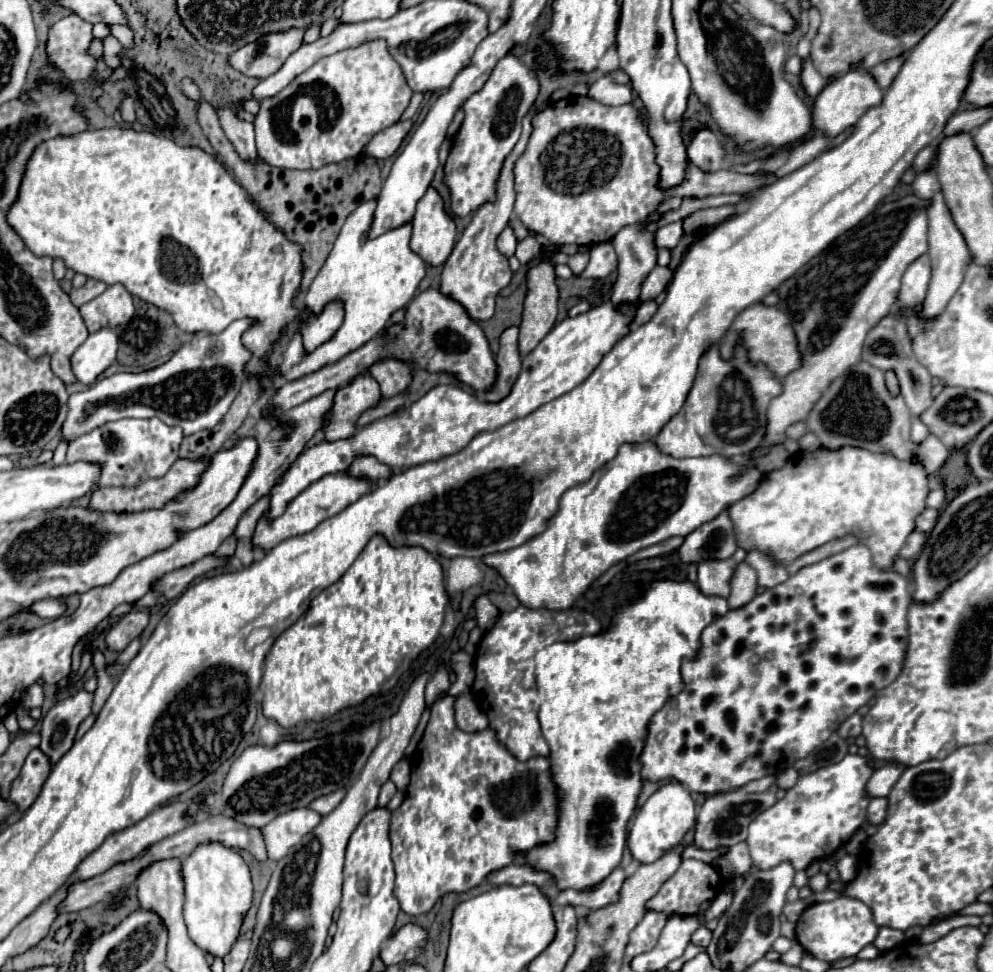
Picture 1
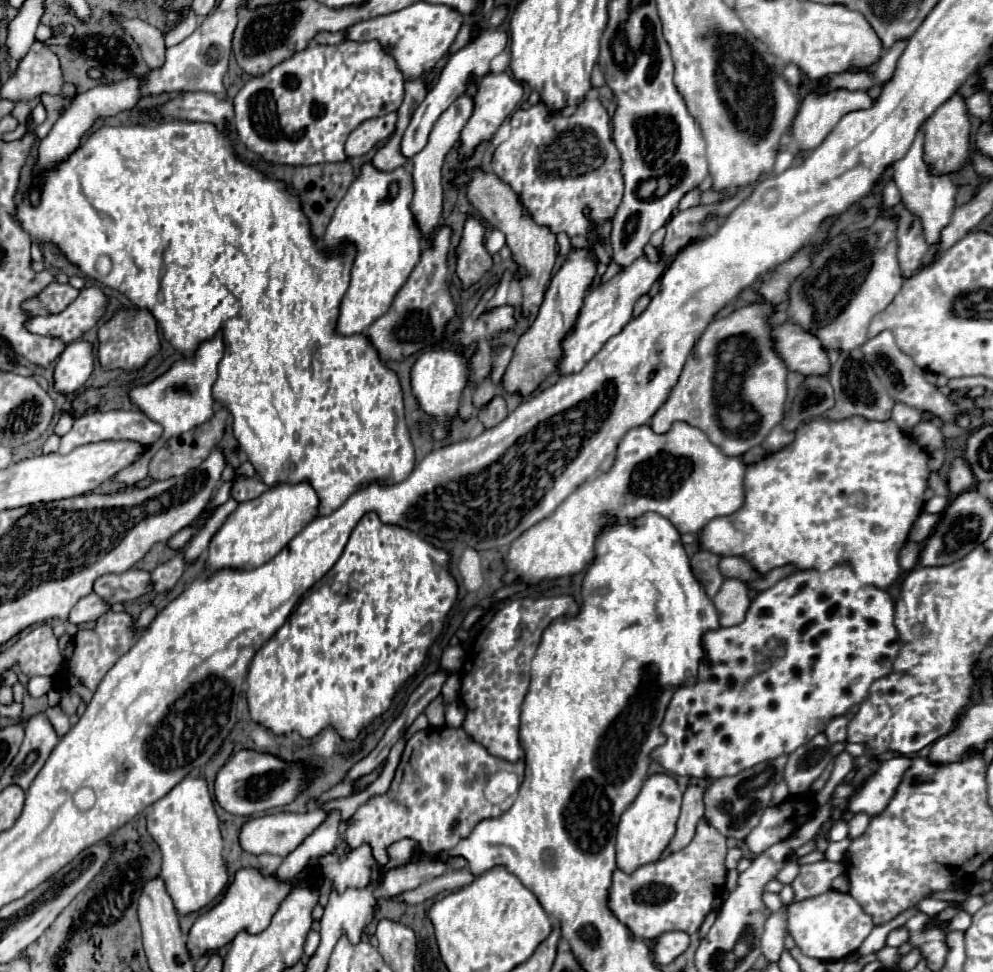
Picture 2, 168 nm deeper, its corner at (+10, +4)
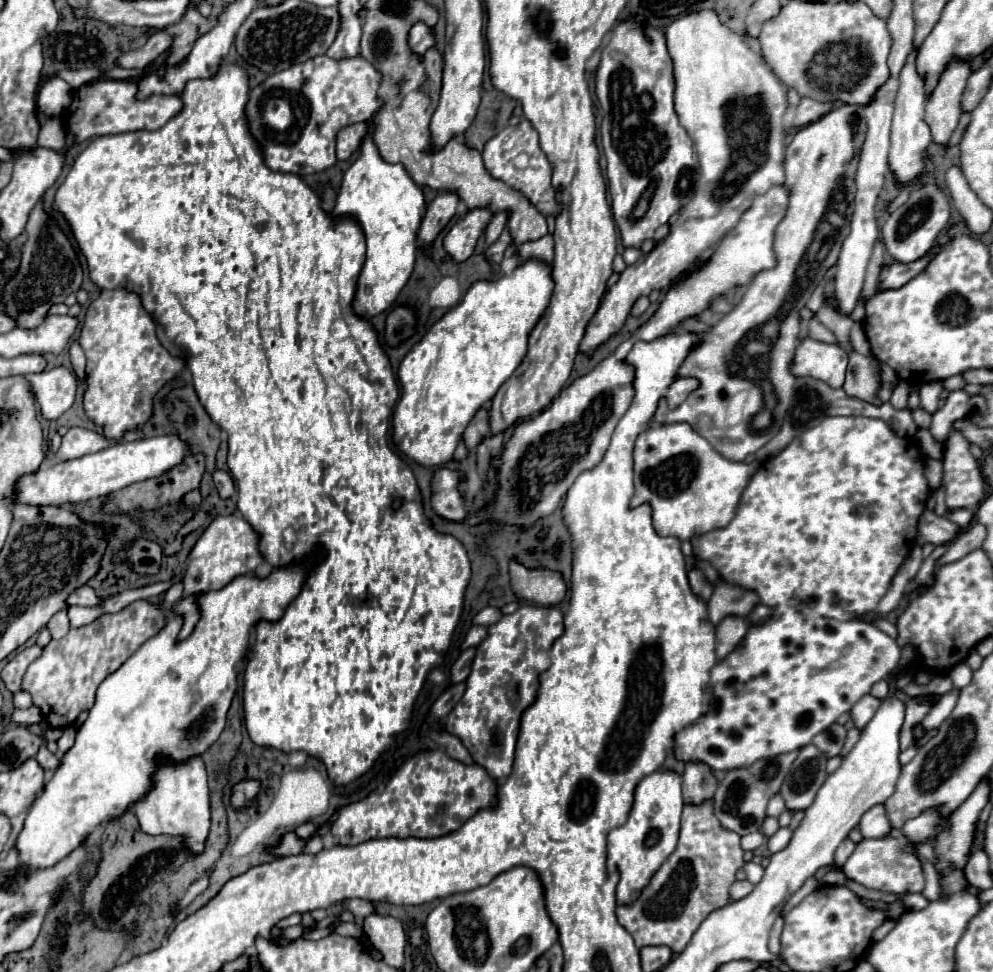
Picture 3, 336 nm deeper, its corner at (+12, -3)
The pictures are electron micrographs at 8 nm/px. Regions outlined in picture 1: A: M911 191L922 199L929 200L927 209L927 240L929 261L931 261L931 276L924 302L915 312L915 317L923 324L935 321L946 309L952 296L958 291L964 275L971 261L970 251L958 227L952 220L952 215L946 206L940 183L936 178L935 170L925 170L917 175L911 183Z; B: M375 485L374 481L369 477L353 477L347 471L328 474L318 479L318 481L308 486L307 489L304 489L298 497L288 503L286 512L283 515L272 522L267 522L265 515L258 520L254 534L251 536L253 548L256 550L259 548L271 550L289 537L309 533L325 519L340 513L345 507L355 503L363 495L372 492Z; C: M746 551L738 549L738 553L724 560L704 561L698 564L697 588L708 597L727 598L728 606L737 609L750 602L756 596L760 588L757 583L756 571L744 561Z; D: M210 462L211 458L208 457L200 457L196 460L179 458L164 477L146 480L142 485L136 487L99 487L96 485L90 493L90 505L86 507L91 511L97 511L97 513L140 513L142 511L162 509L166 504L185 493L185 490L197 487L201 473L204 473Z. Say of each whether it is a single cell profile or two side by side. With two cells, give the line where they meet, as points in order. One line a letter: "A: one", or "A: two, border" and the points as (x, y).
A: one
B: one
C: two, border (743, 560), (735, 567), (731, 575), (730, 592), (727, 598)
D: one

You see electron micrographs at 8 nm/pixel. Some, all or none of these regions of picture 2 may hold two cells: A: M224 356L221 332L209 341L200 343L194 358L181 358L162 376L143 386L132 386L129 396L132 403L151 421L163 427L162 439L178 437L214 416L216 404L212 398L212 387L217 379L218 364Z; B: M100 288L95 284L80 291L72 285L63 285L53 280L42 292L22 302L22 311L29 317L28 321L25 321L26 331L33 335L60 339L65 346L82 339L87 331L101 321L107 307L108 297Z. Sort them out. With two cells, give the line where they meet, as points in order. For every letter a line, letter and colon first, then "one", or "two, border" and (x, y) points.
A: one
B: two, border (80, 291), (76, 298), (59, 312), (31, 316), (29, 318)

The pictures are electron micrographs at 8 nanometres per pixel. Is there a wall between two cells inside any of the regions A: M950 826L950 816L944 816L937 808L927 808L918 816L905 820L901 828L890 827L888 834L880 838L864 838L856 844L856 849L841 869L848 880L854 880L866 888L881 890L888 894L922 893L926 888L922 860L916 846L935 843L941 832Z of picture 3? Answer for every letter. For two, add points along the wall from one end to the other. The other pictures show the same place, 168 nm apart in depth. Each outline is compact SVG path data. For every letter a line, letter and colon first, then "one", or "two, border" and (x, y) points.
A: one

